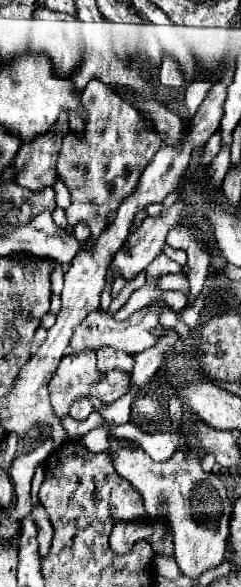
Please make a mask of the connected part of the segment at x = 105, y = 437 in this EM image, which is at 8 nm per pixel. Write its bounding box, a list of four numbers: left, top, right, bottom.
[82,426,112,452]

